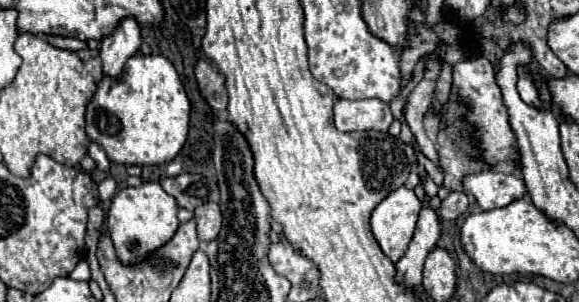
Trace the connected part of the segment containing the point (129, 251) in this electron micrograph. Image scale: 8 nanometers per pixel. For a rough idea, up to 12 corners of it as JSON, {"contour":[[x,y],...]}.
{"contour":[[158,181],[118,191],[108,211],[118,259],[142,261],[180,225]]}

